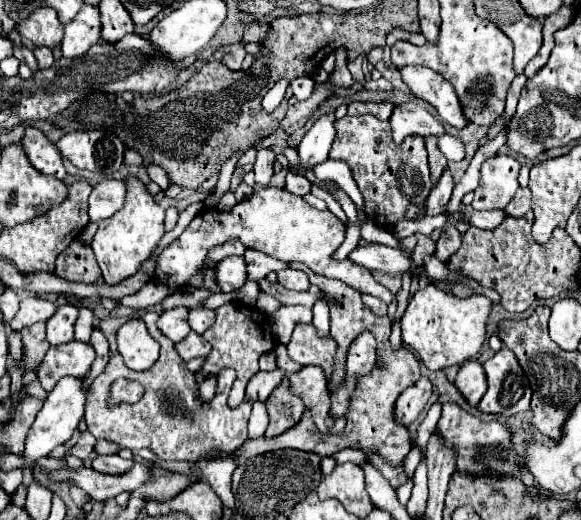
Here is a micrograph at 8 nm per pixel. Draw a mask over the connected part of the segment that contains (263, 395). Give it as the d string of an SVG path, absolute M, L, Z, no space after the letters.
M276 368L272 372L258 372L254 378L250 378L246 386L246 396L250 400L266 400L272 394L272 390L282 382L284 374L286 372L282 368Z

